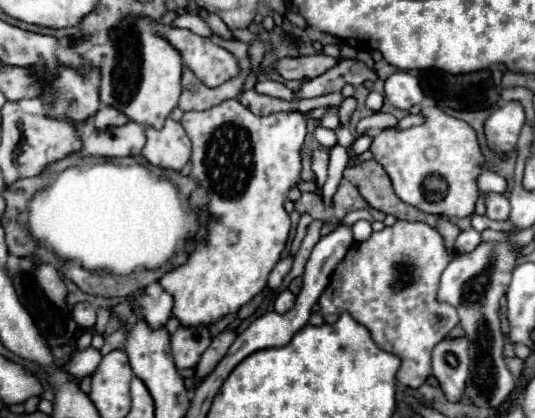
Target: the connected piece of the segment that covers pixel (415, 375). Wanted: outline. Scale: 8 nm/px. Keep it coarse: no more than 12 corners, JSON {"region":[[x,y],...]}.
{"region":[[396,221],[354,243],[320,295],[420,387],[458,325],[436,299],[442,235]]}

